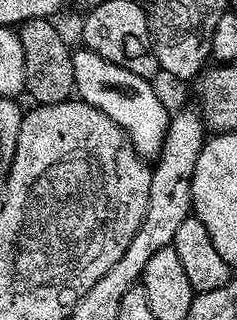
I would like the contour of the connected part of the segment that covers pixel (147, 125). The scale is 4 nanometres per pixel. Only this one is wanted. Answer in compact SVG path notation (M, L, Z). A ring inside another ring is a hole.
M78 47L78 49L73 50L72 75L74 76L74 87L77 96L81 100L87 101L92 107L96 107L96 111L104 111L104 115L108 115L108 119L112 119L112 123L120 126L128 135L130 142L134 144L134 150L141 157L157 159L162 154L166 126L170 124L171 114L166 113L165 103L158 98L157 91L150 86L153 84L147 78L136 75L116 63L108 63L108 59L104 59L104 55L96 55L96 51L85 47Z

